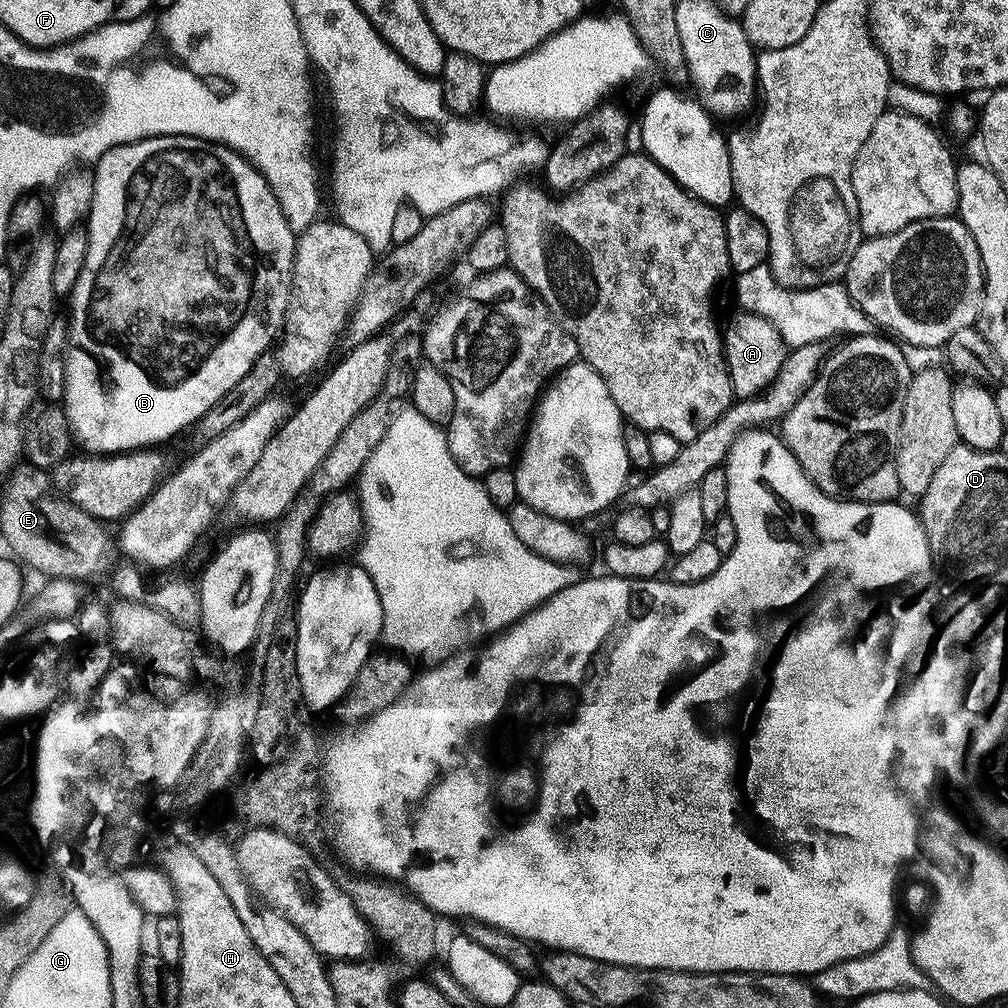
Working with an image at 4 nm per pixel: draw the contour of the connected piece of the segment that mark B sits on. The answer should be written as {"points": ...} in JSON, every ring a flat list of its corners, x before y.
{"points":[[155,136,152,140,142,140,139,144,124,144,121,148,110,150,105,156,100,157,94,168,94,177,96,189,94,190,93,208,91,217,86,224,88,229,88,257,85,258,85,268,82,270,81,276,78,278,70,297,70,303,72,304,70,306,71,312,68,312,70,321,68,326,69,340,67,360,65,362,65,396,62,401,62,407,68,416,69,426,75,443,79,447,81,444,84,447,83,451,85,453,93,456,119,456,126,452,143,452,145,450,159,449,161,446,164,446,160,444,174,439,179,432,184,432,187,428,195,429,203,416,210,410,214,410,214,406,218,406,218,402,222,402,222,398,226,398,226,394,230,394,230,390,234,390,234,386,238,386,238,382,242,382,242,378,246,378,246,374,250,374,250,370,256,365,258,358,265,356,271,349,268,347,272,343,272,347,277,343,278,337,281,335,287,321,288,297,292,294,292,263,295,260,298,236,297,233,292,231,292,227,288,225,284,211,278,206,278,198,272,193,272,187,268,185,266,178,254,165,249,164,238,153,231,152,229,148,221,148,219,144,207,144,204,140,199,140,193,136]]}

